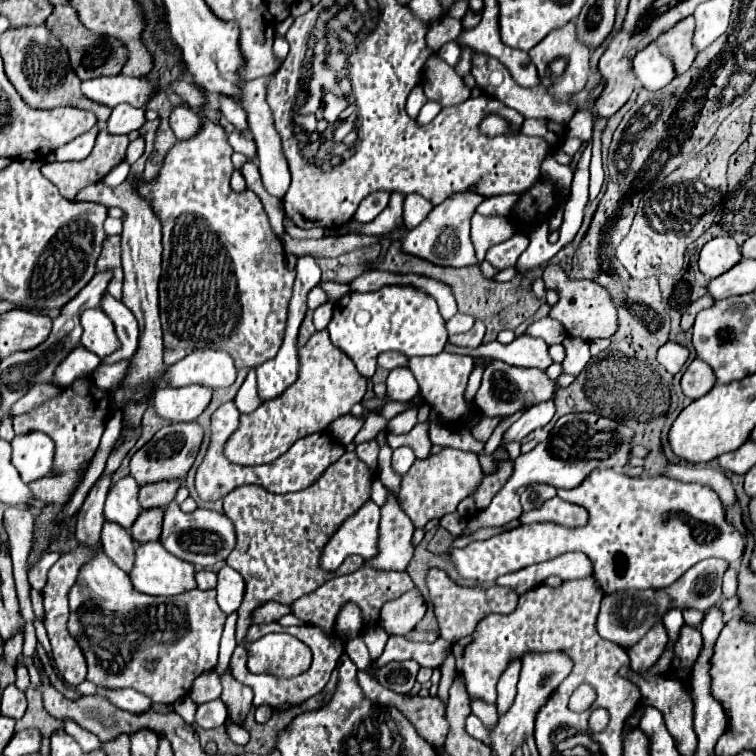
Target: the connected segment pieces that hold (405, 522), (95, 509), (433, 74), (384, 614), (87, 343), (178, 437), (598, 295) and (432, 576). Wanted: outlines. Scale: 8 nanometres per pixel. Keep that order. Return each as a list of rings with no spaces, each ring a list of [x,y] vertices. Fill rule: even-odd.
[[[388,494],[388,502],[382,506],[380,520],[380,554],[372,560],[366,560],[366,564],[376,566],[380,570],[406,570],[414,554],[412,534],[412,520],[404,514],[394,496]]]
[[[102,474],[100,480],[94,484],[94,488],[88,492],[88,498],[84,502],[80,512],[78,512],[78,522],[76,522],[76,538],[80,544],[86,544],[88,548],[92,548],[96,552],[94,560],[88,562],[88,566],[82,566],[80,570],[80,576],[78,576],[78,582],[76,586],[72,588],[70,592],[70,620],[68,620],[68,630],[70,634],[78,640],[84,656],[86,656],[86,662],[88,662],[88,680],[94,682],[96,686],[102,686],[102,688],[108,688],[108,690],[120,690],[120,688],[134,688],[146,696],[152,698],[152,702],[160,702],[160,704],[174,704],[176,700],[184,698],[190,694],[192,690],[192,684],[194,680],[206,672],[206,670],[212,670],[218,662],[218,646],[220,646],[220,636],[222,636],[222,630],[224,630],[224,622],[226,622],[226,614],[220,610],[218,602],[216,602],[216,590],[190,590],[190,592],[184,592],[184,594],[178,594],[178,596],[148,596],[148,594],[140,594],[136,592],[136,588],[132,586],[130,582],[130,576],[126,572],[122,572],[116,564],[112,564],[112,560],[102,552],[100,548],[100,530],[105,521],[104,517],[104,505],[106,501],[106,494],[108,494],[108,488],[112,484],[112,474]]]
[[[437,54],[430,56],[426,62],[426,82],[424,94],[428,100],[440,102],[442,106],[462,104],[470,98],[470,88],[464,84],[463,78],[444,62]]]
[[[418,588],[404,592],[400,598],[390,600],[380,610],[380,624],[388,634],[404,636],[422,620],[426,612],[426,600]]]
[[[100,308],[84,310],[80,314],[80,324],[84,328],[80,344],[86,350],[94,352],[98,358],[106,358],[120,348],[120,340],[114,332],[112,320]]]
[[[182,422],[182,424],[172,424],[172,426],[164,426],[162,430],[158,430],[154,434],[154,438],[142,446],[130,460],[130,474],[132,478],[144,486],[144,484],[152,484],[152,482],[160,482],[160,480],[176,480],[176,478],[186,478],[188,470],[192,468],[200,444],[204,438],[204,430],[198,422]]]
[[[548,264],[544,270],[544,286],[546,290],[560,290],[558,302],[550,310],[550,316],[562,322],[564,330],[572,338],[582,338],[586,342],[598,340],[598,338],[612,338],[618,330],[618,310],[612,302],[610,292],[600,286],[594,280],[572,280],[566,276],[566,272],[560,266]]]
[[[432,568],[428,572],[428,590],[430,590],[430,598],[434,602],[436,608],[436,618],[438,618],[438,626],[440,626],[440,636],[444,640],[448,640],[450,644],[458,642],[464,636],[470,636],[478,622],[494,612],[500,614],[508,614],[510,610],[516,608],[516,598],[518,594],[512,588],[502,588],[502,586],[490,586],[490,588],[480,588],[480,586],[460,586],[454,580],[448,578],[448,574],[444,570]]]

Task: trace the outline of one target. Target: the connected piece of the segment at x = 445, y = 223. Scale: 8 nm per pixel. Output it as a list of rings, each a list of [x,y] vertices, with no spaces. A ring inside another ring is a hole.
[[[456,194],[442,204],[438,204],[424,222],[420,222],[416,228],[408,230],[402,240],[402,252],[410,256],[418,256],[422,260],[428,260],[438,266],[452,266],[452,268],[464,268],[464,266],[476,266],[476,254],[470,240],[470,218],[476,212],[476,206],[482,202],[478,194]]]

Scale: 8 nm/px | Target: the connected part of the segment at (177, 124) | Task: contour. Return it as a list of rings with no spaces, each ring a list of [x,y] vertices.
[[[178,106],[178,108],[174,108],[174,112],[170,116],[170,126],[172,126],[178,140],[186,140],[186,138],[192,138],[192,136],[198,134],[202,120],[190,108]]]

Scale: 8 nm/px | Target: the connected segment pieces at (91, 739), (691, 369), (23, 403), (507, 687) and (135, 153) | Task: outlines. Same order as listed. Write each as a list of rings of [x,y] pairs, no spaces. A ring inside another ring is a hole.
[[[64,722],[64,730],[82,746],[82,748],[86,748],[86,752],[92,752],[92,750],[98,750],[100,748],[100,740],[92,734],[92,732],[88,732],[88,730],[80,730],[74,722]]]
[[[700,358],[692,360],[682,376],[682,390],[690,400],[698,400],[700,396],[708,394],[714,388],[714,384],[716,384],[716,374]]]
[[[44,384],[44,386],[34,386],[24,398],[20,398],[20,402],[12,404],[10,416],[18,416],[18,414],[24,414],[24,412],[30,412],[34,406],[46,402],[48,398],[56,396],[58,392],[60,392],[60,388],[56,388],[56,386],[52,386],[52,384],[50,384],[50,386],[48,386],[48,384]]]
[[[520,658],[510,660],[508,668],[502,672],[498,680],[498,700],[496,700],[498,714],[504,714],[506,706],[514,700],[516,696],[516,678],[520,672]]]
[[[140,136],[138,140],[130,142],[130,146],[128,146],[128,152],[126,152],[126,160],[128,160],[128,164],[134,164],[134,162],[142,156],[142,152],[144,152],[144,138]]]

